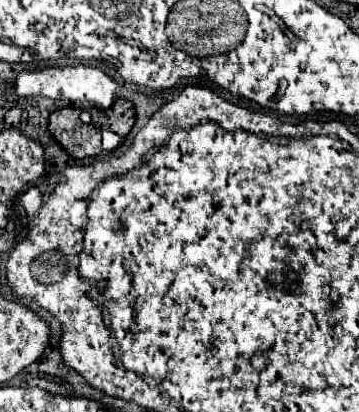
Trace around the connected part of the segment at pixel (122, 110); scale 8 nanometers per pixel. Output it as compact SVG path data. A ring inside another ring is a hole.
M116 99L116 103L104 111L104 119L108 121L108 127L112 127L112 131L116 131L118 135L126 137L134 125L134 105L128 99Z

